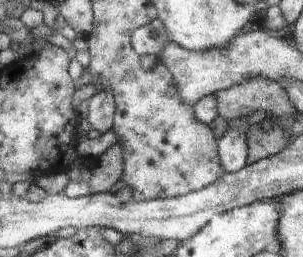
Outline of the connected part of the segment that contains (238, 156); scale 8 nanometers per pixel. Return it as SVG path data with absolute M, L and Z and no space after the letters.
M237 118L228 122L227 132L218 140L223 168L227 173L240 172L249 164L249 144L247 134L252 128L245 118Z

